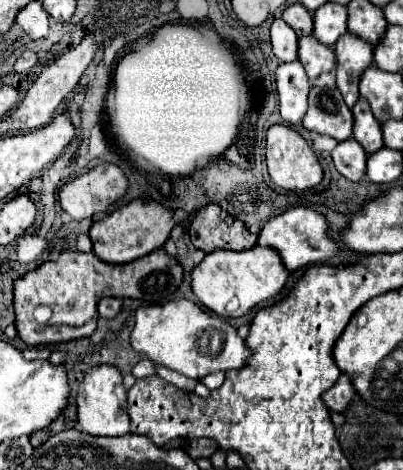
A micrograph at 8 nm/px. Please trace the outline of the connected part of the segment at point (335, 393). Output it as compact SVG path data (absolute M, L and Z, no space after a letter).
M341 375L339 381L323 395L323 401L327 403L327 407L329 407L331 411L343 413L343 411L347 409L349 401L353 399L353 395L355 395L355 389L353 389L349 377L347 377L347 375Z

